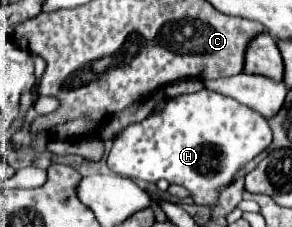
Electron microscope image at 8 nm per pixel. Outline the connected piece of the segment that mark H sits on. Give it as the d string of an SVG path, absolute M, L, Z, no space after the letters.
M205 89L169 97L163 109L153 111L145 121L121 129L109 151L107 165L117 175L145 183L167 179L191 191L195 205L211 209L237 171L269 145L271 127L267 119L231 97Z

